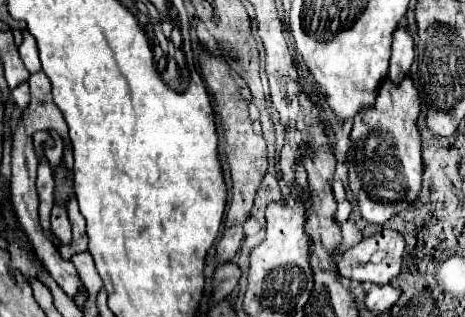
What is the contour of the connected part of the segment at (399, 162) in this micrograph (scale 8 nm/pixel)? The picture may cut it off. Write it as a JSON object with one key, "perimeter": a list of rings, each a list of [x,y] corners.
{"perimeter":[[[407,76],[399,86],[393,86],[391,80],[385,80],[379,88],[375,106],[371,110],[359,112],[353,120],[351,148],[347,154],[349,188],[361,210],[361,216],[367,222],[385,224],[389,218],[409,208],[421,192],[423,162],[421,138],[417,132],[419,112],[421,98]]]}

